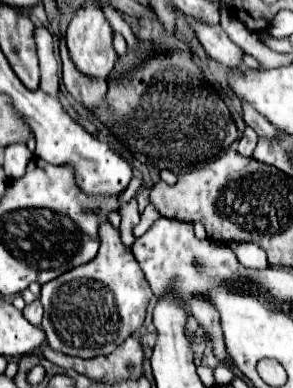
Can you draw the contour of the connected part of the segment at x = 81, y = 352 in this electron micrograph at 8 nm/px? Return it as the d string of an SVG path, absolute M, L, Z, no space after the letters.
M104 223L100 227L98 255L90 263L74 267L42 285L42 329L54 351L82 359L108 355L142 327L150 299L150 285L146 283L130 247L120 241L116 227Z

